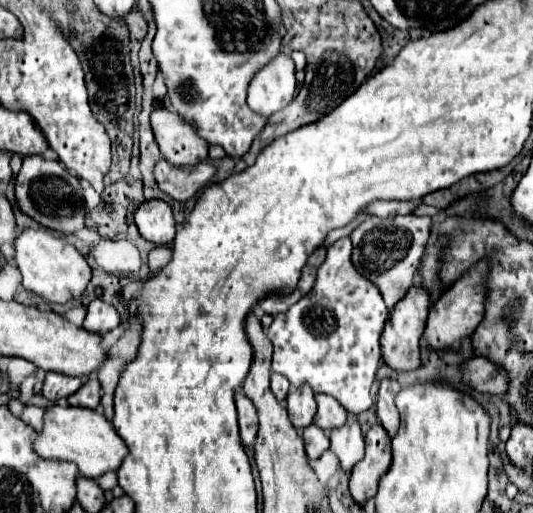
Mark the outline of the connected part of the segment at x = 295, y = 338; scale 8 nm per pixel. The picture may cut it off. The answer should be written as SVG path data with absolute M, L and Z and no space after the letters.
M350 237L330 245L312 291L290 311L276 315L267 331L274 345L272 371L288 377L292 387L308 383L314 393L332 395L346 411L362 413L374 403L372 383L382 359L380 335L388 319L388 307L380 291L352 267L350 253Z

